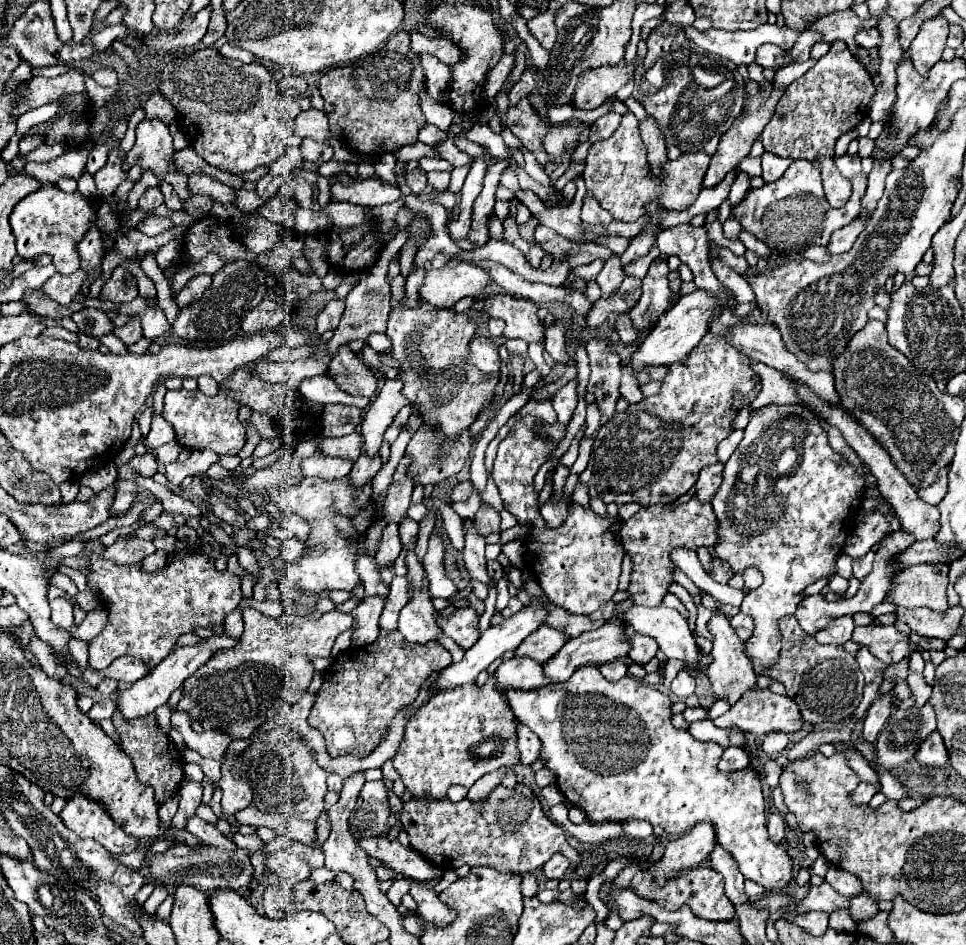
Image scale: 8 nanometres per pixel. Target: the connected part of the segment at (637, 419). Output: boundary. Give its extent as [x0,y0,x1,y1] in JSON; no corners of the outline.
[578,332,760,506]

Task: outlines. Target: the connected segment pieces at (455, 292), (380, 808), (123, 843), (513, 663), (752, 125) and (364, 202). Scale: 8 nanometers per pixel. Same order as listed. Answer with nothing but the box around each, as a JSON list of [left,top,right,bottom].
[[418,262,492,308],[350,780,390,836],[60,796,138,854],[494,657,548,698],[704,82,782,188],[332,178,400,206]]

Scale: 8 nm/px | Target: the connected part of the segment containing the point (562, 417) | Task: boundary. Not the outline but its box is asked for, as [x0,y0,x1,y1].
[552,380,578,424]

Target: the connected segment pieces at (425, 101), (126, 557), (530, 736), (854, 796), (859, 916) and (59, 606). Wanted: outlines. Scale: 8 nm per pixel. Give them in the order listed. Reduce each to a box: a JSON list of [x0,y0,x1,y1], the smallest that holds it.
[[420,90,454,130],[102,538,156,564],[514,718,540,766],[850,782,878,804],[848,892,878,922],[50,598,74,630]]

